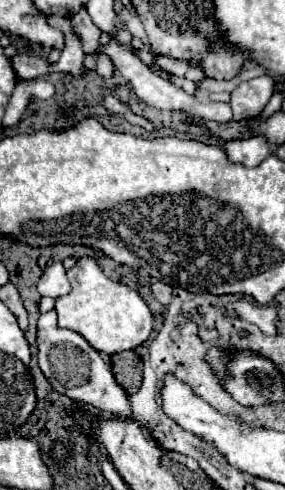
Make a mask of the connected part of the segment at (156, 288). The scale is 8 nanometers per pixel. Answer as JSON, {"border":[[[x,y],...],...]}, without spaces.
{"border":[[[155,282],[155,284],[151,286],[151,290],[153,290],[155,298],[157,298],[161,304],[169,304],[171,298],[173,298],[171,286],[167,286],[167,284],[163,284],[163,282]]]}

